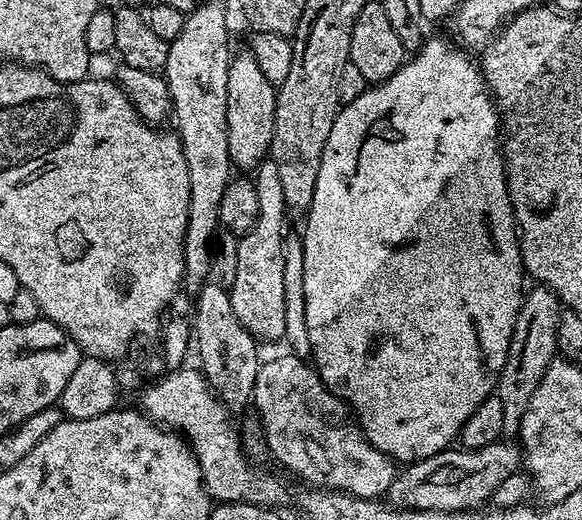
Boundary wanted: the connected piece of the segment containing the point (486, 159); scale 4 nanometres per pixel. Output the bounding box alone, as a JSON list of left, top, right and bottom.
[302,37,526,464]

